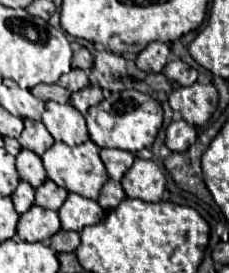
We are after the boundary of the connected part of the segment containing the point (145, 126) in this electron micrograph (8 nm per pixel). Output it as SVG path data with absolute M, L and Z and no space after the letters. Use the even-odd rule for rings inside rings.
M122 90L116 94L106 96L98 106L92 106L86 114L86 124L90 138L100 146L100 148L120 148L128 152L138 152L142 148L150 148L160 126L162 126L162 106L152 100L148 94L142 94L138 90ZM132 96L132 98L128 98ZM100 112L110 114L110 128L102 126L98 122Z

